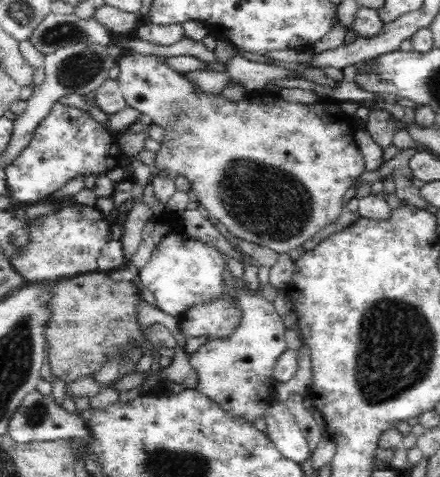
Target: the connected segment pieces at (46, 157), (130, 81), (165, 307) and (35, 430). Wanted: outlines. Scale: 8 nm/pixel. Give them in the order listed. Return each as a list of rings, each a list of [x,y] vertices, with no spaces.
[[[54,104],[50,114],[42,119],[36,128],[34,138],[14,159],[4,166],[4,177],[11,203],[18,206],[44,201],[50,194],[60,191],[78,174],[104,175],[116,168],[120,160],[120,147],[114,140],[116,136],[105,130],[101,123],[76,108]]]
[[[128,54],[128,56],[122,56],[118,60],[118,67],[120,68],[120,78],[118,78],[117,82],[119,90],[125,99],[125,104],[130,106],[130,108],[134,108],[134,110],[138,110],[141,114],[150,116],[152,123],[156,123],[156,125],[166,129],[166,138],[161,142],[161,149],[157,152],[152,176],[156,176],[160,172],[165,172],[172,179],[174,176],[178,176],[178,174],[186,176],[186,180],[190,182],[190,187],[197,195],[197,200],[208,210],[211,218],[216,219],[226,227],[231,236],[258,246],[274,249],[274,251],[282,255],[293,248],[302,246],[306,240],[312,239],[321,230],[324,230],[326,226],[336,222],[344,212],[343,199],[345,193],[352,186],[356,178],[360,177],[365,168],[364,157],[362,157],[357,142],[352,140],[352,138],[355,138],[355,134],[350,134],[350,126],[356,125],[354,118],[346,118],[342,114],[342,110],[338,107],[339,102],[326,100],[326,102],[316,102],[312,106],[302,106],[302,104],[280,100],[280,98],[276,98],[272,94],[258,94],[258,92],[254,92],[246,100],[242,100],[238,104],[232,104],[232,102],[226,102],[222,96],[196,94],[194,86],[186,78],[182,78],[178,72],[172,72],[166,64],[160,62],[160,58],[156,58],[156,55]]]
[[[172,228],[154,246],[146,266],[139,270],[141,288],[148,288],[158,308],[169,316],[179,317],[196,303],[219,299],[224,291],[224,270],[227,258],[216,247],[188,236],[181,228]]]
[[[38,390],[22,401],[21,407],[12,415],[9,424],[9,435],[20,444],[36,441],[57,441],[76,436],[82,442],[88,440],[90,431],[85,426],[85,420],[78,414],[68,413],[63,407],[54,403],[51,397],[44,397]]]

